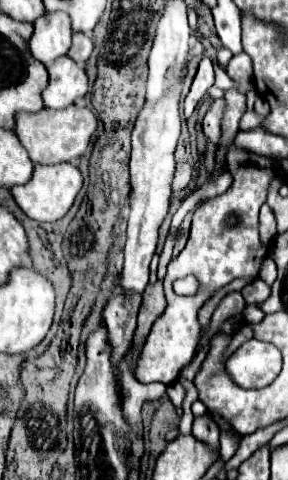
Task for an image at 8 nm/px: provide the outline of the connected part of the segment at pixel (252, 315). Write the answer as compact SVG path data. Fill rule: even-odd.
M248 304L248 306L244 308L244 318L246 318L248 324L252 324L252 322L260 322L260 320L264 318L264 312L260 310L258 304Z

